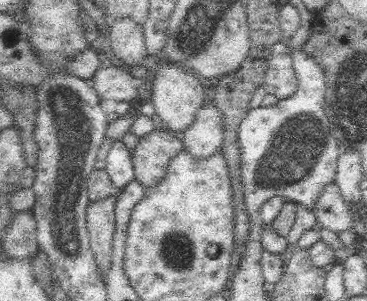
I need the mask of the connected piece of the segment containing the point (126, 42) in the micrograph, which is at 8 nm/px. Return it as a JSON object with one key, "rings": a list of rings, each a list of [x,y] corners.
{"rings":[[[129,16],[109,20],[109,34],[105,36],[107,36],[107,50],[127,66],[137,66],[147,56],[143,46],[145,42],[143,28]]]}

